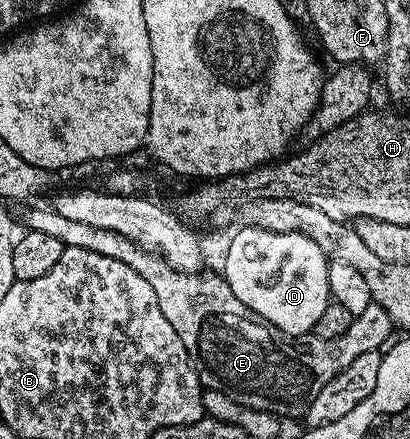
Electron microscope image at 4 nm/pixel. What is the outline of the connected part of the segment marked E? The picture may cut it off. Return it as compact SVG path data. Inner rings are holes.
M47 205L46 207L30 207L24 214L24 222L23 225L29 230L47 232L48 235L62 240L64 247L86 248L86 252L98 252L98 256L110 256L134 268L134 272L138 272L138 276L142 276L142 280L146 280L150 283L150 288L154 288L154 296L158 296L158 305L166 315L166 320L174 324L174 332L178 332L182 344L186 344L188 358L196 367L196 375L200 377L201 387L204 390L222 392L230 396L230 400L238 400L238 404L246 404L246 408L270 412L281 420L296 418L299 414L301 417L314 400L314 396L318 396L318 392L322 392L322 388L326 388L326 384L330 384L330 380L334 380L338 372L350 367L350 362L364 352L380 350L393 337L391 334L394 333L394 327L390 316L386 316L386 308L382 308L374 301L368 305L366 312L355 315L350 328L346 328L346 332L342 332L342 336L334 340L283 334L281 330L275 330L269 322L262 321L253 310L246 308L246 304L242 304L242 300L238 300L238 296L234 296L234 292L230 292L230 284L224 279L223 273L187 274L176 271L161 256L143 250L138 244L132 243L118 232L90 227L79 221L66 220Z

